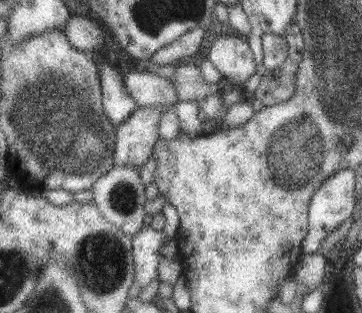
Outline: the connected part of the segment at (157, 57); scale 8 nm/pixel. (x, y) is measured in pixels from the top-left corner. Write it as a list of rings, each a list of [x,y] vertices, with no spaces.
[[[199,27],[188,30],[170,44],[159,48],[151,56],[151,61],[155,65],[165,66],[165,64],[175,64],[193,56],[195,50],[199,49],[204,33],[205,29]]]

